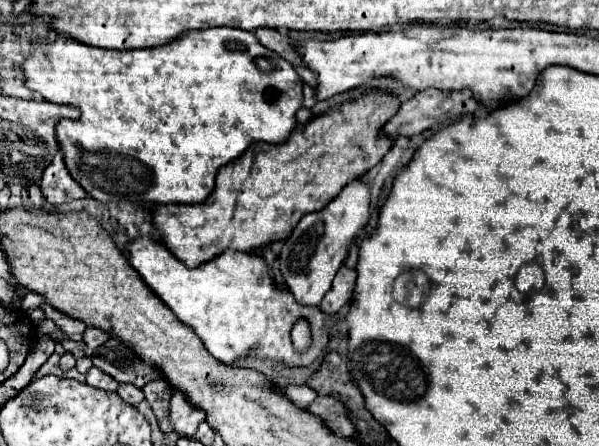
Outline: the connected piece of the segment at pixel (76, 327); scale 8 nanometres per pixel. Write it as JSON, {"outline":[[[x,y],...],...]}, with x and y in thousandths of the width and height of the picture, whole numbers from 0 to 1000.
{"outline":[[[73,679],[70,693],[73,693],[73,702],[77,702],[77,715],[90,720],[90,729],[100,733],[114,760],[120,760],[120,765],[137,765],[137,747],[140,747],[140,738],[144,738],[144,729],[140,729],[137,720],[117,715],[114,706],[107,706],[104,697],[90,693],[90,688],[80,684],[80,679]]]}

